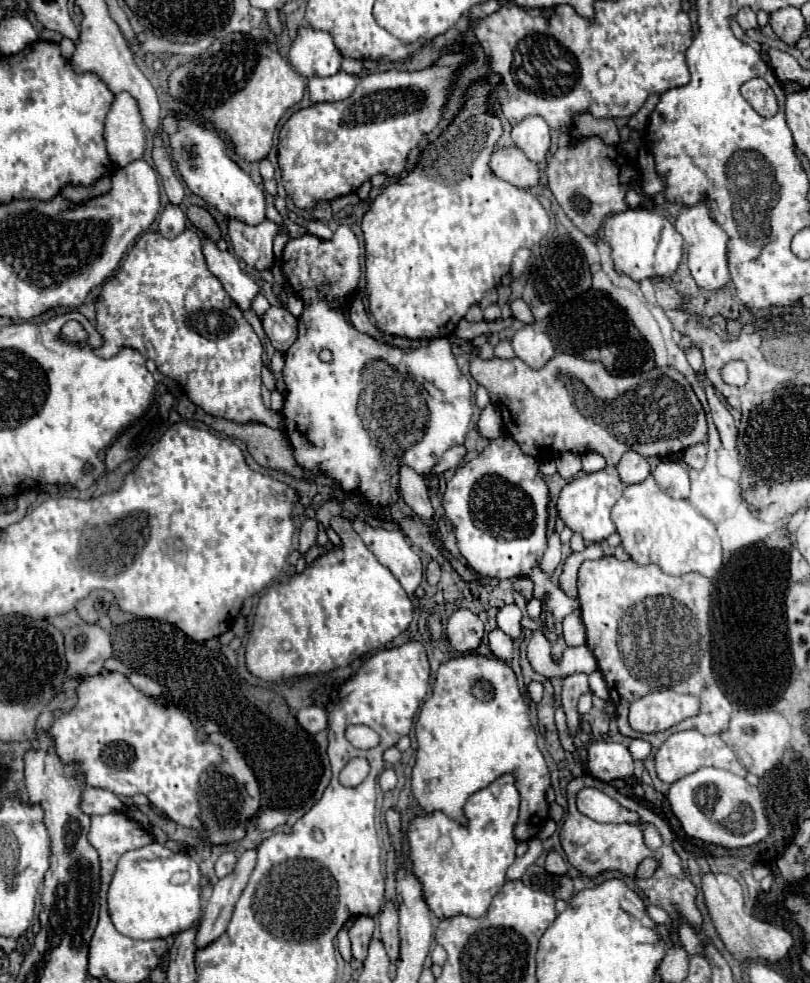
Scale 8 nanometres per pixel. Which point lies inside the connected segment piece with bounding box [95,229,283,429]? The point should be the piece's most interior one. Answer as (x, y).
(164, 302)

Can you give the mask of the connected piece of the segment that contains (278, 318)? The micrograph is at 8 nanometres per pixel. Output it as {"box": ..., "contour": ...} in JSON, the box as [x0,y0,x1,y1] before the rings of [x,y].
{"box":[263,307,297,353],"contour":[[[271,307],[263,317],[263,329],[271,345],[281,353],[297,339],[297,319],[285,307]]]}

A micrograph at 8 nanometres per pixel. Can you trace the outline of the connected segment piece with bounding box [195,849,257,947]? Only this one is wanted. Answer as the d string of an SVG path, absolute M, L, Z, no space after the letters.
M253 849L245 851L241 859L237 861L237 867L233 869L233 873L229 873L227 877L219 879L217 885L213 885L211 895L203 907L203 919L201 919L197 939L195 939L197 947L209 945L227 929L235 901L245 889L249 875L255 869L255 861L257 861L257 851Z

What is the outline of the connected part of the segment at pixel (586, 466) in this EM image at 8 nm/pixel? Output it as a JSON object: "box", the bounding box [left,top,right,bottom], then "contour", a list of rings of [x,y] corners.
{"box":[583,453,607,473],"contour":[[[585,453],[583,455],[583,471],[585,473],[595,473],[595,471],[601,471],[605,467],[607,467],[607,463],[601,455],[597,455],[597,453]]]}

